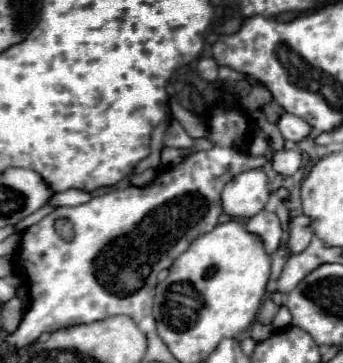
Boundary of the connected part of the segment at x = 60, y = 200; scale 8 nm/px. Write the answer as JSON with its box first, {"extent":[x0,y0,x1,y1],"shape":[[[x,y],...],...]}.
{"extent":[48,189,90,207],"shape":[[[68,189],[68,191],[62,191],[62,193],[56,193],[48,199],[48,205],[50,207],[60,207],[60,205],[80,205],[80,203],[86,203],[90,199],[90,193],[84,193],[84,191],[78,191],[78,189]]]}

